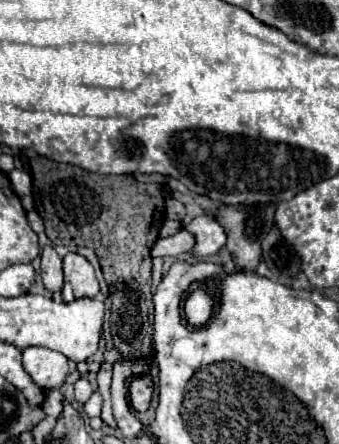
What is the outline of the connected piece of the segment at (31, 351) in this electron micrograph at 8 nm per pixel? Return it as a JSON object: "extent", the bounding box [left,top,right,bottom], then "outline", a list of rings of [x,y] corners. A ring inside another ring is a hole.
{"extent":[23,348,69,390],"outline":[[[25,348],[23,366],[33,382],[45,390],[61,388],[69,372],[69,360],[65,354],[49,348]]]}

